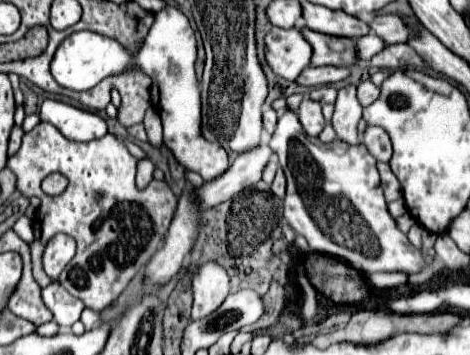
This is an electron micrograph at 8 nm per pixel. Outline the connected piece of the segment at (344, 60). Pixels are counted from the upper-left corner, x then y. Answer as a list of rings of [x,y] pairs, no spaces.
[[[297,23],[297,27],[301,27],[301,33],[305,35],[307,43],[313,47],[311,67],[319,67],[319,65],[349,67],[357,61],[355,39],[341,39],[341,37],[317,33],[317,31],[307,29],[303,23]]]

